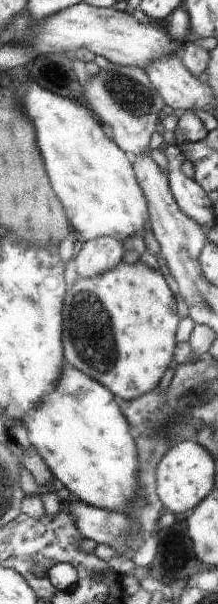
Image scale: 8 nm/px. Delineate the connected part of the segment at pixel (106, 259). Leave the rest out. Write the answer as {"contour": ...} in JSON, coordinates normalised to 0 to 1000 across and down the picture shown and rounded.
{"contour":[[[518,392],[362,399],[335,425],[353,442],[353,460],[408,462],[523,445],[560,432],[569,416],[564,399]]]}

